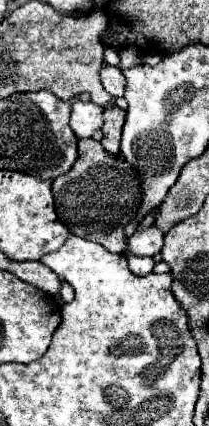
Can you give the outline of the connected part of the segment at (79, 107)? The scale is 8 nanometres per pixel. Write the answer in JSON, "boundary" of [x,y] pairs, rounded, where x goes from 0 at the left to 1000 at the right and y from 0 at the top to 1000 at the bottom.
{"boundary":[[[349,237],[349,256],[340,256],[340,303],[349,312],[397,326],[397,322],[435,322],[464,303],[483,303],[493,293],[493,251],[397,237]]]}

